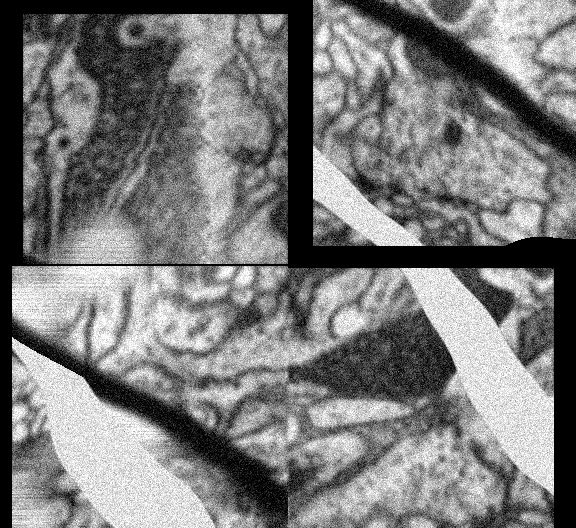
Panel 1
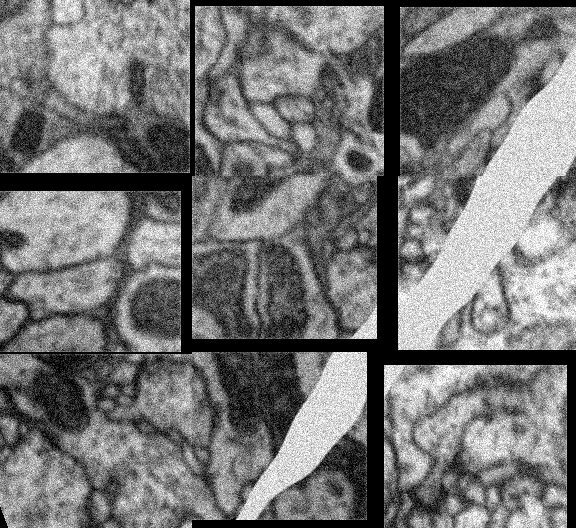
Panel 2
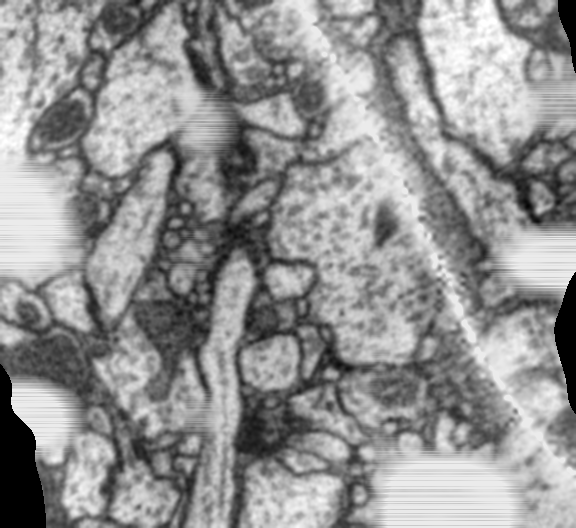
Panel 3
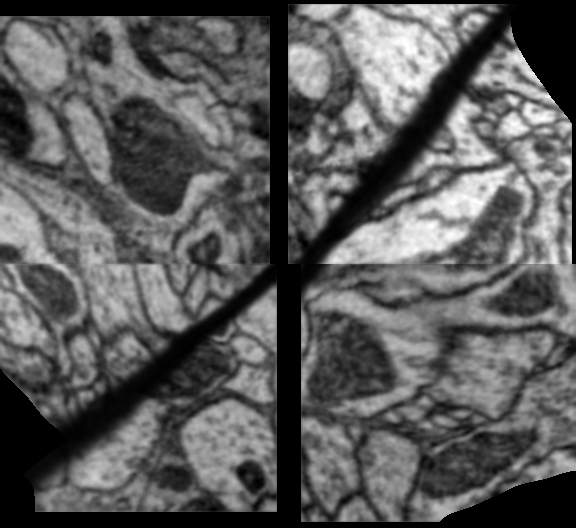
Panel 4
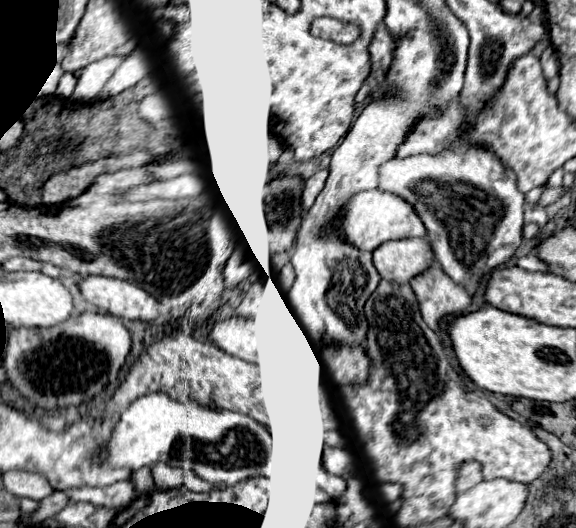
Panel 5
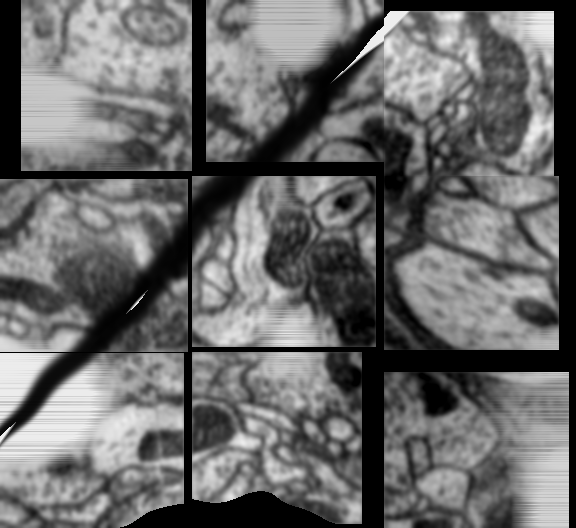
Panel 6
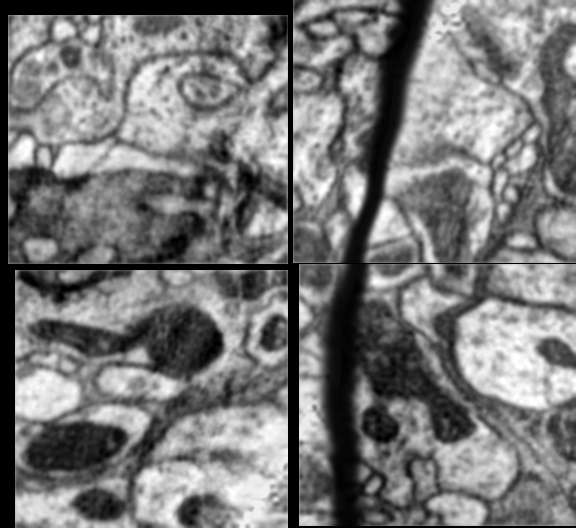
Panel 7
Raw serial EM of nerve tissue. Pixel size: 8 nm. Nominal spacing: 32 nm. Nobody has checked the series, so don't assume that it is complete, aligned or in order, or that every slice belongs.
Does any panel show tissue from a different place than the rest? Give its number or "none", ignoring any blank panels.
3

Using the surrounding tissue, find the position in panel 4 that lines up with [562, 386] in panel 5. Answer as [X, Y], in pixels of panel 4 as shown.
[220, 489]

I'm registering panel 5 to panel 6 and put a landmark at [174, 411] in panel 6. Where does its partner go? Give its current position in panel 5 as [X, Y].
[202, 414]

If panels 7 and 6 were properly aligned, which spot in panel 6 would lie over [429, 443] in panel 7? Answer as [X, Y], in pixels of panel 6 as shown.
[417, 419]

